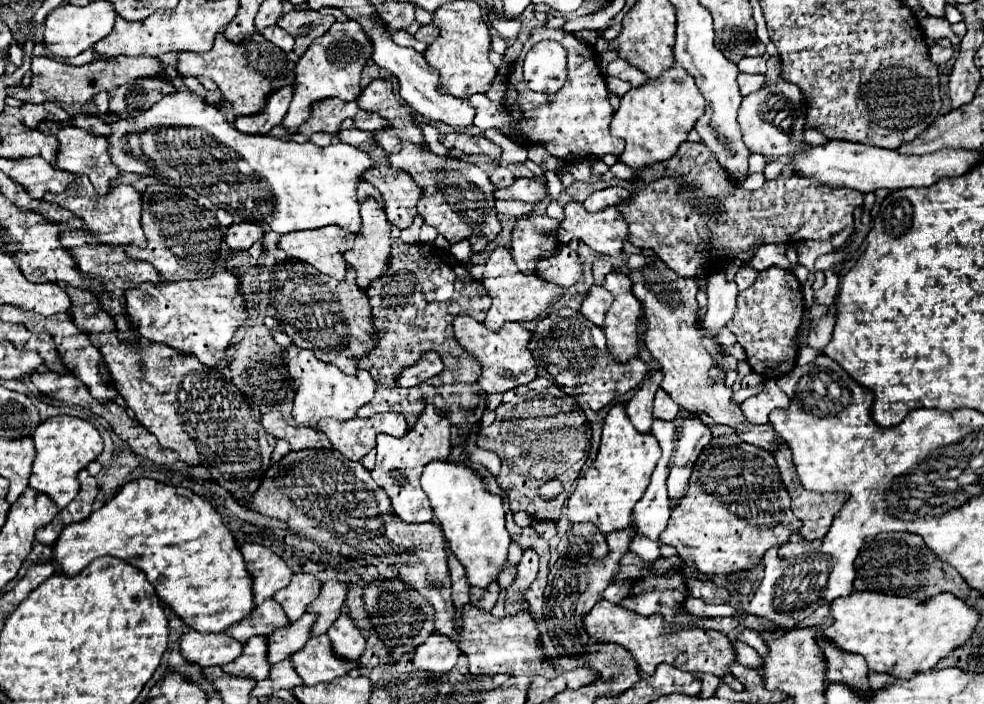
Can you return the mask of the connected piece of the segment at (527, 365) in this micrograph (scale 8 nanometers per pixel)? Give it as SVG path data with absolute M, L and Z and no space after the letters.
M460 315L460 317L456 317L452 327L454 327L456 341L470 355L474 355L478 359L478 363L482 365L482 375L478 379L478 385L486 393L504 393L518 385L526 385L536 377L536 361L534 361L532 353L526 349L526 343L532 339L532 333L526 331L520 323L510 321L508 325L504 325L504 329L490 331L484 323L478 323L472 317Z

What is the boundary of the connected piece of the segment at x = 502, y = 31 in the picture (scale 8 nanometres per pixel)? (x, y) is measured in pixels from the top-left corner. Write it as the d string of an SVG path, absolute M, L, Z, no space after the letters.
M495 12L489 13L489 20L493 28L499 33L502 38L517 38L519 33L518 19L505 19L498 16Z

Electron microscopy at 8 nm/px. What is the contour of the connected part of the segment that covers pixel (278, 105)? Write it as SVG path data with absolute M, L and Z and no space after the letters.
M294 83L284 85L284 89L278 89L278 93L270 93L268 101L264 103L264 109L256 113L256 117L236 117L234 127L248 135L266 135L274 125L282 123L292 93L294 93Z

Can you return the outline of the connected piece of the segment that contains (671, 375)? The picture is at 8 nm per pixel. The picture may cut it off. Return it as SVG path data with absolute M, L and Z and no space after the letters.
M630 255L628 263L628 277L632 279L632 293L642 303L642 323L646 325L644 331L644 345L652 353L652 357L660 363L664 379L662 389L686 411L690 413L708 413L716 423L730 425L738 431L738 435L752 445L762 449L774 451L776 449L776 431L768 433L768 425L756 425L754 433L750 433L750 423L742 415L742 409L732 401L732 389L724 385L724 381L708 379L708 369L714 365L712 357L702 345L704 333L694 327L698 303L696 293L698 285L690 277L678 277L660 261L656 255Z

